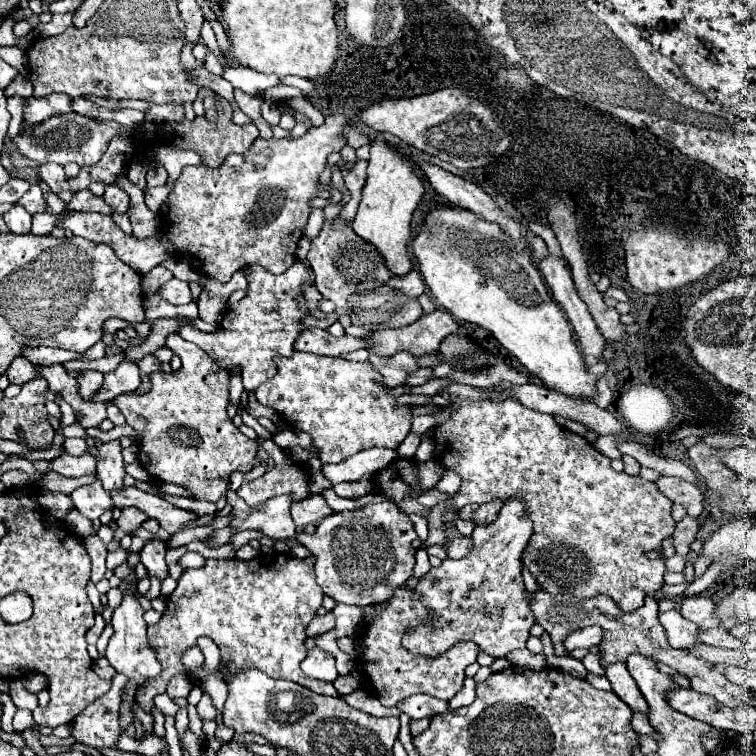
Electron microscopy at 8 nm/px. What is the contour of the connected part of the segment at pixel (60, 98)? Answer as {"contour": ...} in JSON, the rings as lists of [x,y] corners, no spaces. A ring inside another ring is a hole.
{"contour":[[[53,93],[53,95],[47,95],[47,97],[29,97],[25,101],[25,107],[23,107],[23,123],[21,123],[21,129],[25,127],[31,127],[31,125],[37,125],[53,115],[63,115],[63,113],[69,113],[71,111],[71,99],[67,95],[61,95],[61,93]]]}

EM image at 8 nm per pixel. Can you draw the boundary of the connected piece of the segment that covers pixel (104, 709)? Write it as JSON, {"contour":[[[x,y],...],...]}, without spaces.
{"contour":[[[117,673],[111,681],[111,689],[95,699],[77,719],[73,727],[73,737],[89,747],[101,749],[101,747],[115,747],[119,739],[119,727],[117,727],[117,707],[121,699],[125,677]]]}

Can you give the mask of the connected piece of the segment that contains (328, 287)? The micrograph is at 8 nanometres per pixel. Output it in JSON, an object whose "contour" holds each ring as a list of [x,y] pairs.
{"contour":[[[337,219],[333,225],[323,225],[321,235],[311,241],[307,261],[311,263],[315,275],[315,287],[325,299],[335,303],[337,315],[347,311],[347,301],[353,293],[377,289],[391,279],[389,269],[385,267],[377,251],[373,251],[373,247],[369,247],[343,219]]]}

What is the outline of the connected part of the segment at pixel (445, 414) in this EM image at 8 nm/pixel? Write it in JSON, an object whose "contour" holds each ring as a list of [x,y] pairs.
{"contour":[[[449,409],[440,411],[435,415],[421,415],[414,416],[412,418],[411,431],[419,435],[424,435],[431,427],[434,427],[437,423],[443,422],[451,415]]]}

